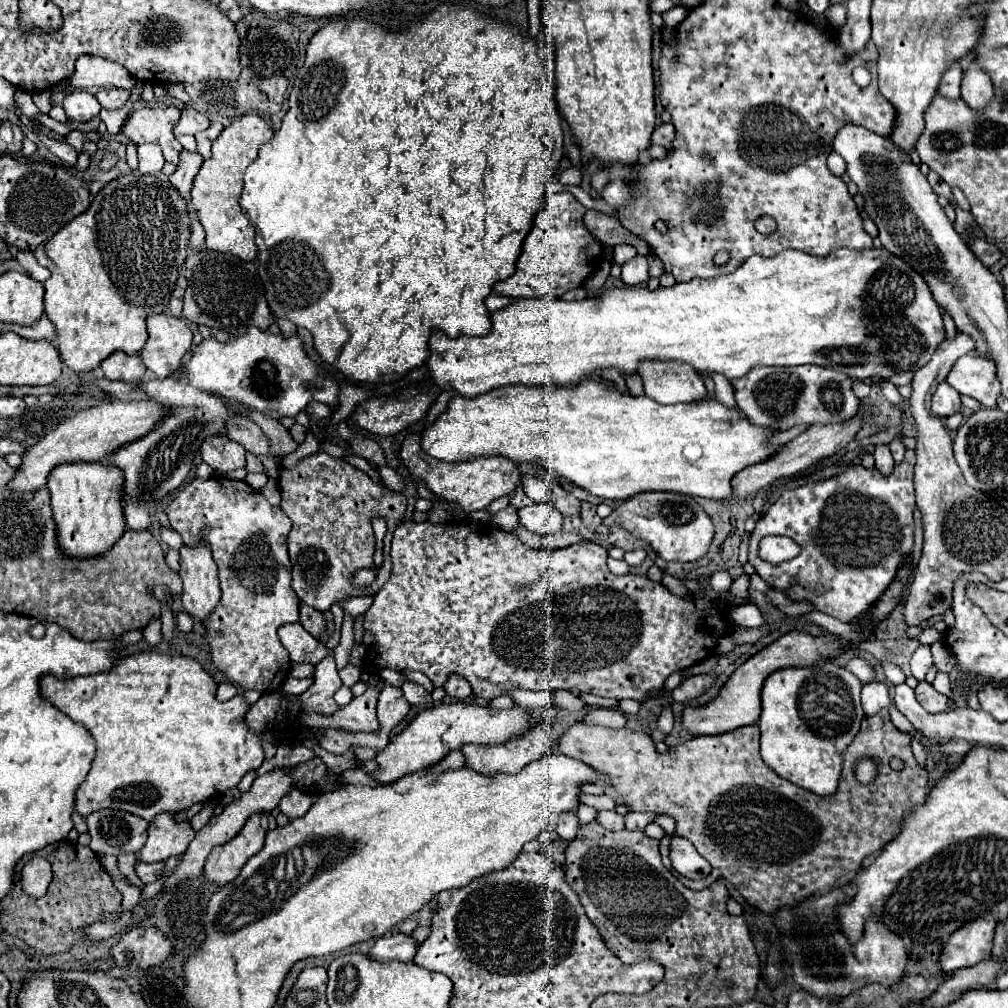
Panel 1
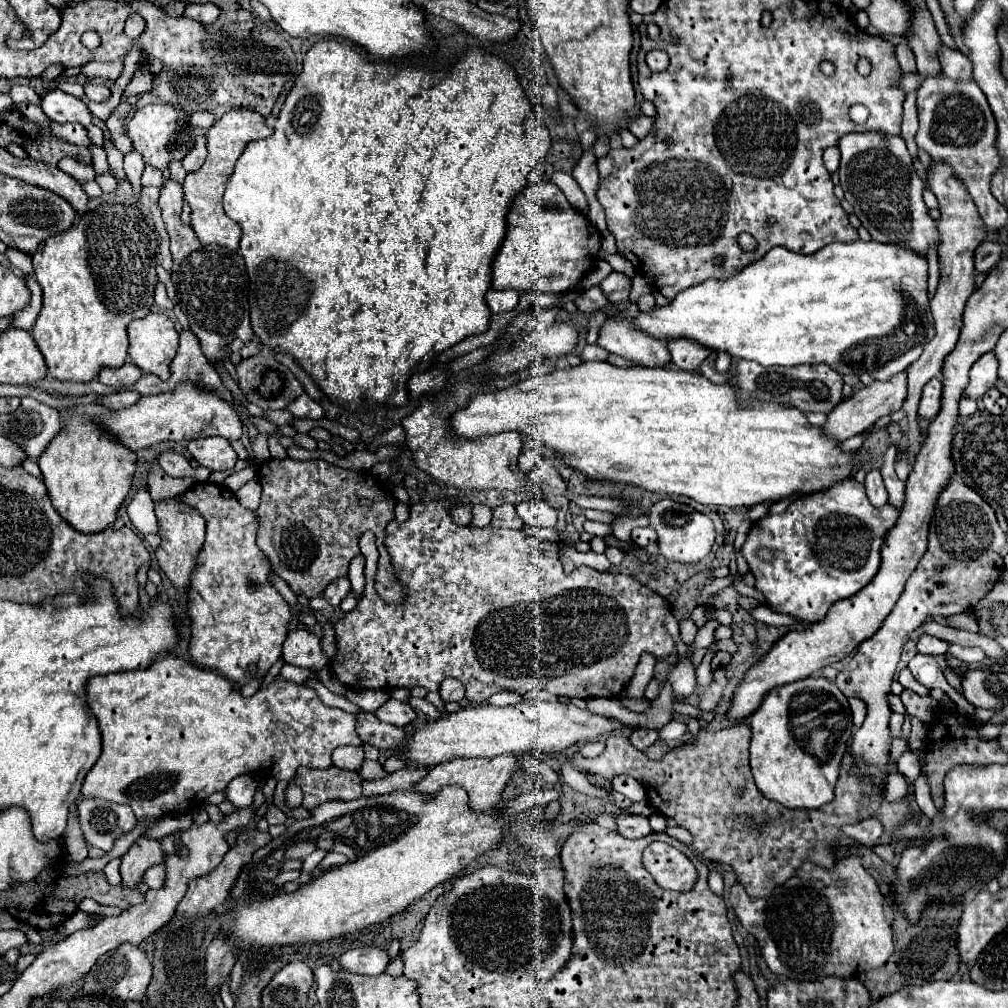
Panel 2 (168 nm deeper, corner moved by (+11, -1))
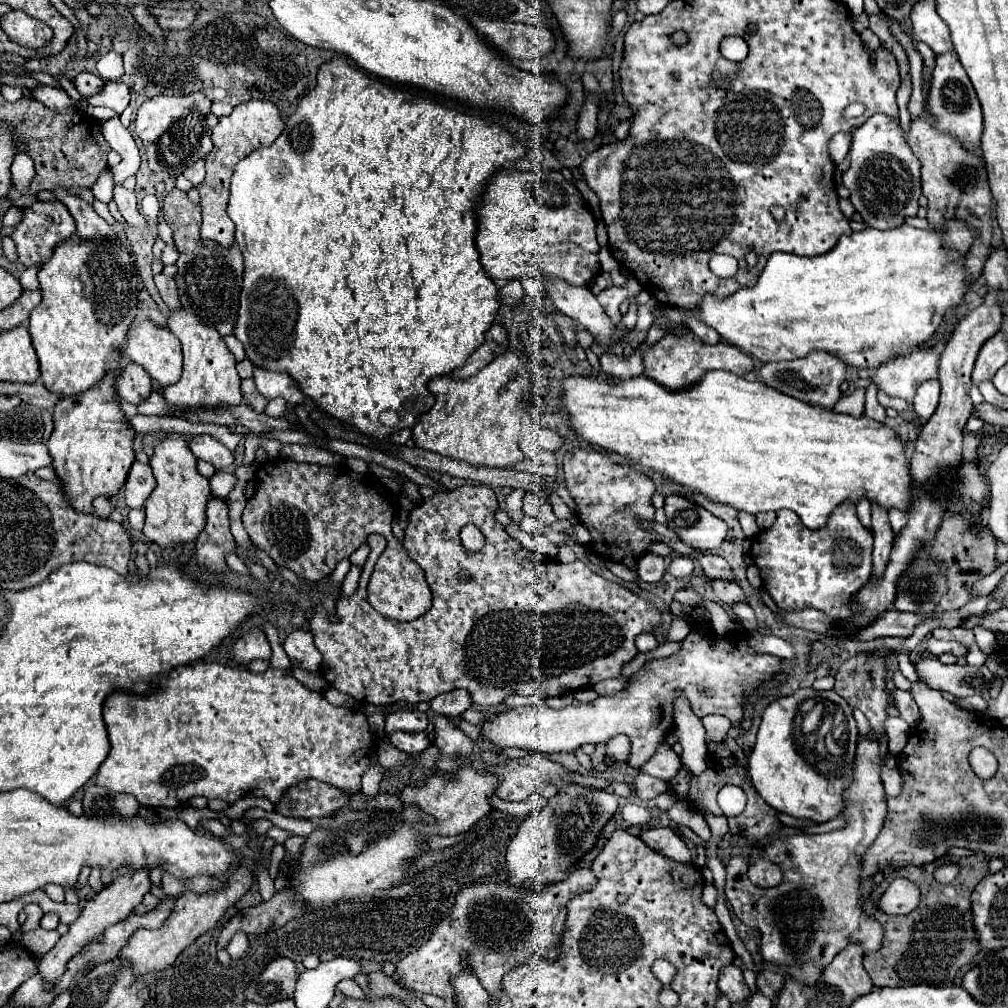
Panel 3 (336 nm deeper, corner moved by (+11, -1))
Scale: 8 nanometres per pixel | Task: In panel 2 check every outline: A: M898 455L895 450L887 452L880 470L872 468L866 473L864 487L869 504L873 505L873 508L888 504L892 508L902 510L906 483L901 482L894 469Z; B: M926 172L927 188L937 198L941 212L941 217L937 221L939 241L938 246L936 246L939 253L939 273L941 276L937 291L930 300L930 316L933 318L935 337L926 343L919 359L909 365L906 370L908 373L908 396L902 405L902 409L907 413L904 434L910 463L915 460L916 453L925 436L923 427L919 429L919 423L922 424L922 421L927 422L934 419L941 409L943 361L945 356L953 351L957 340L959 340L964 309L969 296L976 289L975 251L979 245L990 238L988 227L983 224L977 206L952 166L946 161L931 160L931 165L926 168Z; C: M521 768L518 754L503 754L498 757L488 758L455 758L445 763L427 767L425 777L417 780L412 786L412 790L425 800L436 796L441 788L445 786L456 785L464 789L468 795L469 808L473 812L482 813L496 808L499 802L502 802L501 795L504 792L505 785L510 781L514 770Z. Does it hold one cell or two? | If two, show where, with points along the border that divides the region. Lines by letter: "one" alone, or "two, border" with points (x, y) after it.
A: two, border (880, 470), (884, 487), (888, 503)
B: two, border (940, 377), (931, 378), (922, 387), (917, 407), (918, 417), (921, 421)
C: one

